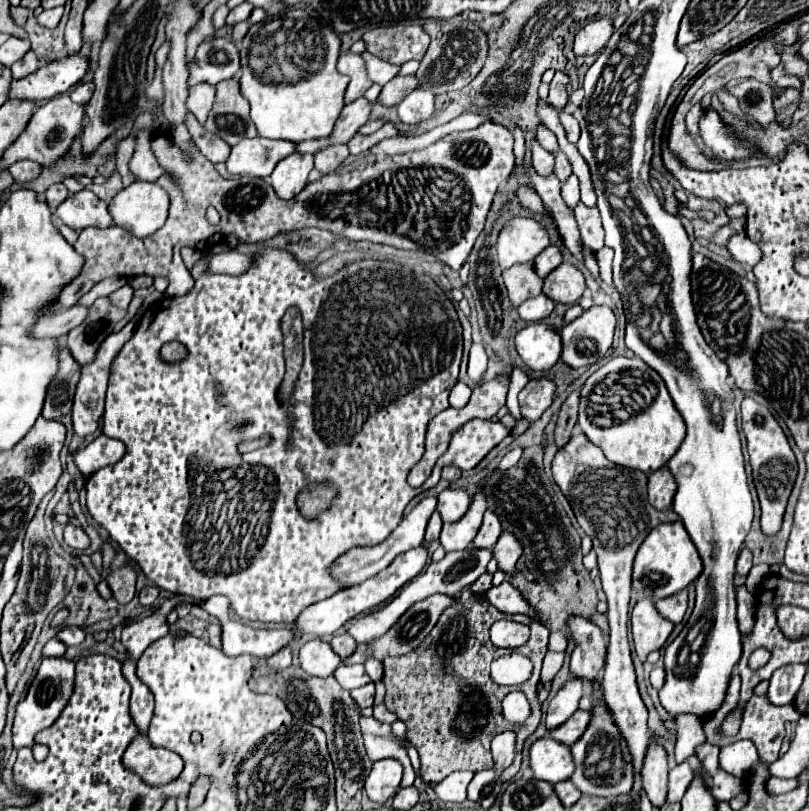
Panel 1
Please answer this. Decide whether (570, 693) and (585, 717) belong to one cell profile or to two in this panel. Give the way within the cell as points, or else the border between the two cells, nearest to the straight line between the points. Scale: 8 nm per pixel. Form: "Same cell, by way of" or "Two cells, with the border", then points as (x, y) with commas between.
Two cells, with the border (550, 733), (565, 725), (565, 722), (568, 722), (569, 718), (572, 718), (573, 714), (576, 714), (576, 711), (579, 709)

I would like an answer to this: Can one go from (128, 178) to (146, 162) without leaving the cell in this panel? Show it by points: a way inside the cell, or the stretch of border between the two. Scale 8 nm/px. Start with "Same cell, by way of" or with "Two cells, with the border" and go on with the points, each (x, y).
Two cells, with the border (136, 131), (135, 149), (133, 157), (129, 162), (129, 168), (138, 179)

